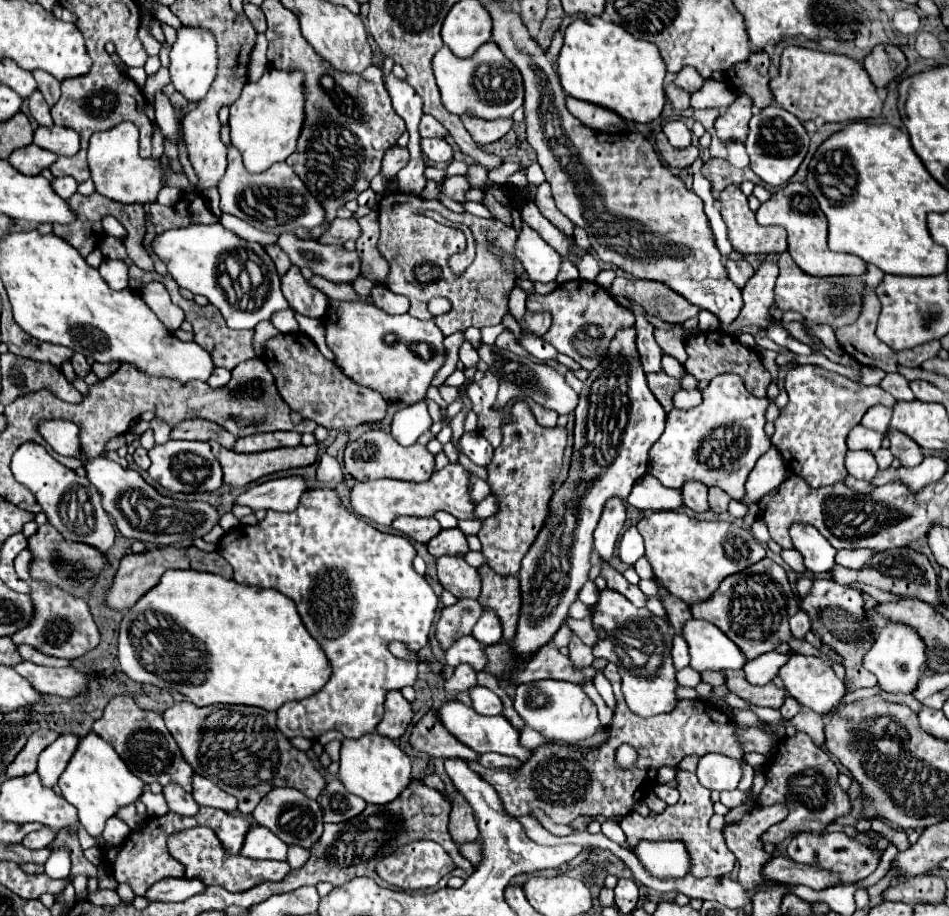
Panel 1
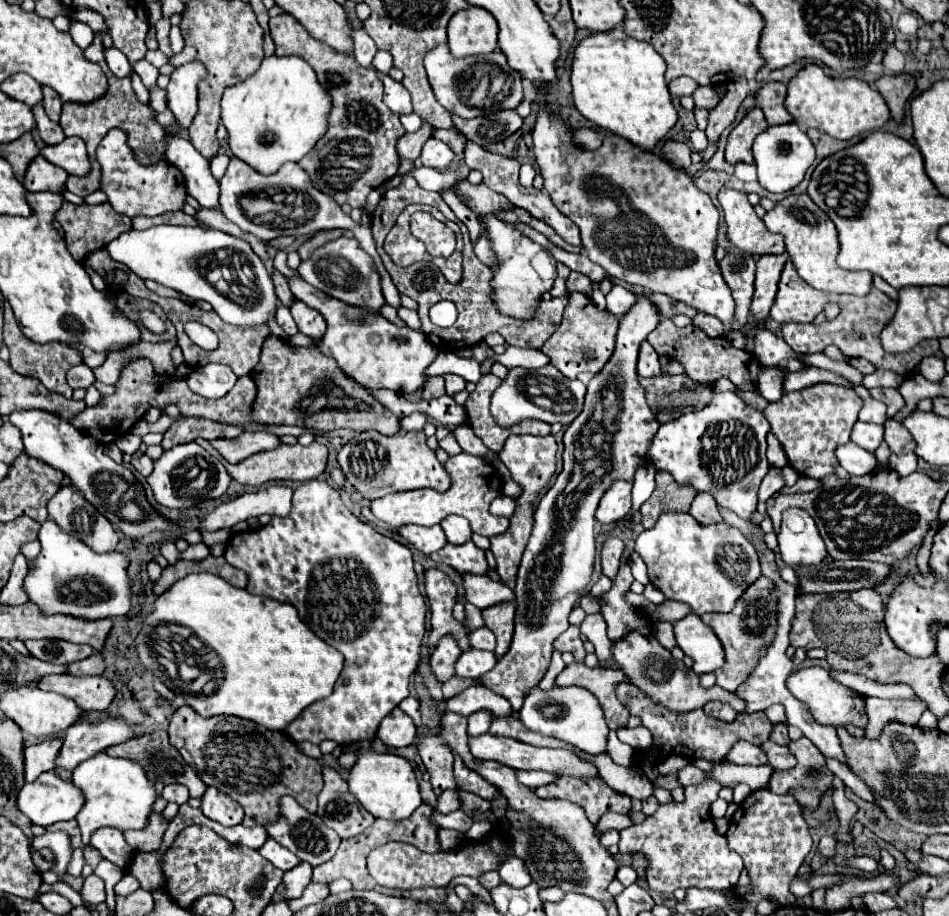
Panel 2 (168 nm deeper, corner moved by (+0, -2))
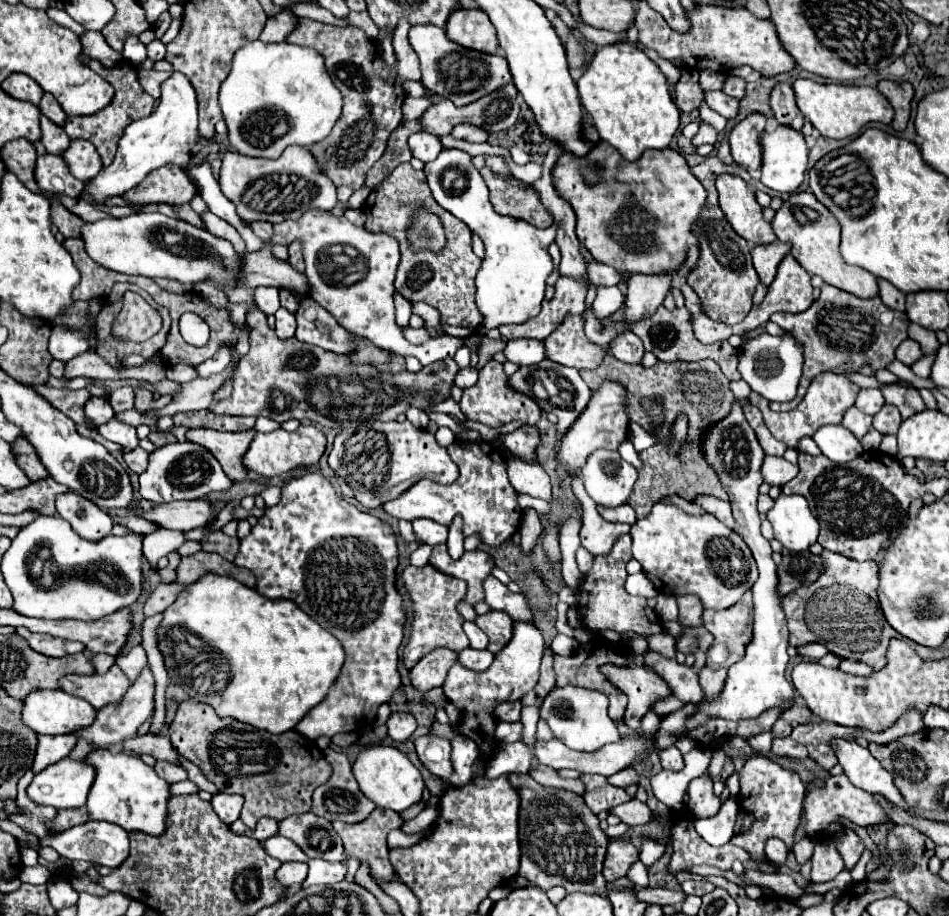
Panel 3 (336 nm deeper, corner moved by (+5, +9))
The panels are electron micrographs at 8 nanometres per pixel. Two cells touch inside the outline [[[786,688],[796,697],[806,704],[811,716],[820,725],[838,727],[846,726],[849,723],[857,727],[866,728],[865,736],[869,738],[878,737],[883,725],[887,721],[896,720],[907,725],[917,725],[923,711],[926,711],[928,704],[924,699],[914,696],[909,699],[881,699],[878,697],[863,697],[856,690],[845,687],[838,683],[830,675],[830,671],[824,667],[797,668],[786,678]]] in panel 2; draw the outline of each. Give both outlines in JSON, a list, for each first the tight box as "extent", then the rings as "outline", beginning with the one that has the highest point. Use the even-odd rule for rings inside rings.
[{"extent":[786,667,868,728],"outline":[[[806,667],[797,668],[786,678],[786,688],[796,697],[806,704],[810,710],[811,716],[820,725],[838,727],[846,726],[849,723],[857,727],[867,728],[868,713],[866,697],[863,697],[856,690],[845,687],[842,683],[838,683],[830,675],[830,671],[824,667]]]},{"extent":[865,696,928,738],"outline":[[[914,696],[909,699],[881,699],[878,697],[866,697],[868,724],[865,736],[869,738],[878,737],[883,725],[887,721],[896,720],[907,725],[917,725],[923,711],[928,704],[924,699]]]}]

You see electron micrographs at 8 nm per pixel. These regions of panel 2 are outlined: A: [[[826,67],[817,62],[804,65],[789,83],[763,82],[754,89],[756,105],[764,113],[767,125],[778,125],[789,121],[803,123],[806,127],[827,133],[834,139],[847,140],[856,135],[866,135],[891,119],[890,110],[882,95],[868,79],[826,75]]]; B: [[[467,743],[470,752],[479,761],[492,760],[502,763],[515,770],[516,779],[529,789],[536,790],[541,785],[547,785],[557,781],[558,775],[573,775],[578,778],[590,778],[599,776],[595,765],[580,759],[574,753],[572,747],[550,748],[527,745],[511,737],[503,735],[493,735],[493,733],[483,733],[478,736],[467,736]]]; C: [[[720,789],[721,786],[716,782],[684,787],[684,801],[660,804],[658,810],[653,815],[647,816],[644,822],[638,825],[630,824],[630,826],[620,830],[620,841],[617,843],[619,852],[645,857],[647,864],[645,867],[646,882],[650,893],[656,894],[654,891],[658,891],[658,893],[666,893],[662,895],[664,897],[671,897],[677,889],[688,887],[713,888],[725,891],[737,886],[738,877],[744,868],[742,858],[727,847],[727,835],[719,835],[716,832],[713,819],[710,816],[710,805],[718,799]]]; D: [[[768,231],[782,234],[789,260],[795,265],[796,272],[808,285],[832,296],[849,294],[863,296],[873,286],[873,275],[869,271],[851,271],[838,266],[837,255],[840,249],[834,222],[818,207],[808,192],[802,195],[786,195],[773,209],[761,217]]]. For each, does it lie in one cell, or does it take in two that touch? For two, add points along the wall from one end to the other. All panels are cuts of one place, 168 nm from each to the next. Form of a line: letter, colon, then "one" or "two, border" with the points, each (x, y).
A: two, border (787, 84), (783, 98), (783, 107), (793, 119)
B: two, border (515, 770), (518, 768), (538, 769), (557, 775)
C: one
D: one

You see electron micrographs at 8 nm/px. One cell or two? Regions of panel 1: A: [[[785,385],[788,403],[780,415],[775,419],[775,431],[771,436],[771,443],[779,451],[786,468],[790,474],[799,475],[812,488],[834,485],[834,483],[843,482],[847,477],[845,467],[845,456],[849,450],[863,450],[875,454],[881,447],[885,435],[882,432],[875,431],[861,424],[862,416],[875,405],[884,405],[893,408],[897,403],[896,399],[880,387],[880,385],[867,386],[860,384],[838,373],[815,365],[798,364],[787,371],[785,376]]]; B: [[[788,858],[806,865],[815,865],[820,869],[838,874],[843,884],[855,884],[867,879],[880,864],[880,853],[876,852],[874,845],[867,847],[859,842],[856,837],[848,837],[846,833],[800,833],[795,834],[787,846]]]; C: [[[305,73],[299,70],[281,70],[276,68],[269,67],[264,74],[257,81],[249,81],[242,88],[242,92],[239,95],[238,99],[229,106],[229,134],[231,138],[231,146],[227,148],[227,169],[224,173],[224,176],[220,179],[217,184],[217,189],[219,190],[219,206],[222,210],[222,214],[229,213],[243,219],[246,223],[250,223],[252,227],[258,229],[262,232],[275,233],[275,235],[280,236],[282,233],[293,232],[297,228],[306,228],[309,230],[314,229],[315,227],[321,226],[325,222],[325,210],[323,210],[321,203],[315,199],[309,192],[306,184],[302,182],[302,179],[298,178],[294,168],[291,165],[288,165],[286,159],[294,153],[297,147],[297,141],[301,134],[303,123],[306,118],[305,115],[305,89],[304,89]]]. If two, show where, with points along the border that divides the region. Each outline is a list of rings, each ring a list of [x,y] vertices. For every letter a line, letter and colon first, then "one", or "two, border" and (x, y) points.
A: two, border (860, 424), (856, 424), (847, 434), (846, 445), (849, 449)
B: one
C: two, border (231, 146), (239, 152), (243, 164), (253, 173), (265, 170), (274, 162), (284, 162)

